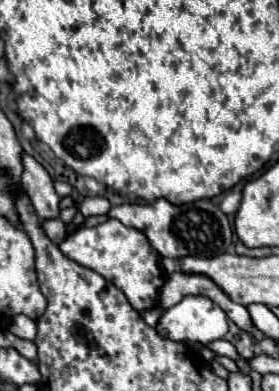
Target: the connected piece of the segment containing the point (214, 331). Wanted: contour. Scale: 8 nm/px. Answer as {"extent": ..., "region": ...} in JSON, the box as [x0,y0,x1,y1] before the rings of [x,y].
{"extent":[155,297,227,343],"region":[[[185,297],[179,305],[167,309],[155,329],[171,341],[211,343],[227,333],[227,315],[207,297]]]}

